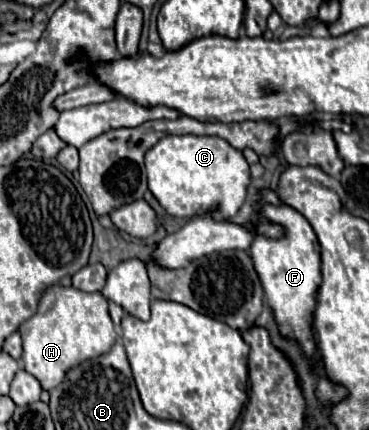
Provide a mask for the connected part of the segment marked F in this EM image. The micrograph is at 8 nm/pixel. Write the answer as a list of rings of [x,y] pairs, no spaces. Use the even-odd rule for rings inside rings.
[[[261,205],[257,209],[257,215],[275,215],[275,223],[285,229],[285,235],[279,239],[271,239],[265,235],[255,235],[249,255],[253,259],[255,271],[263,283],[265,299],[269,307],[273,309],[275,321],[281,327],[281,335],[295,337],[301,347],[305,349],[305,355],[313,355],[317,347],[317,339],[311,337],[311,321],[313,321],[313,309],[315,309],[315,293],[321,281],[319,271],[319,243],[313,227],[309,221],[289,205]]]

